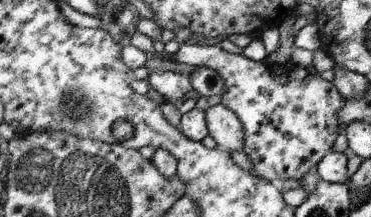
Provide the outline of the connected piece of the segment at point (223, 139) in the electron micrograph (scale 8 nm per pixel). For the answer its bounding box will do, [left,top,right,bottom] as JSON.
[204,102,243,152]

